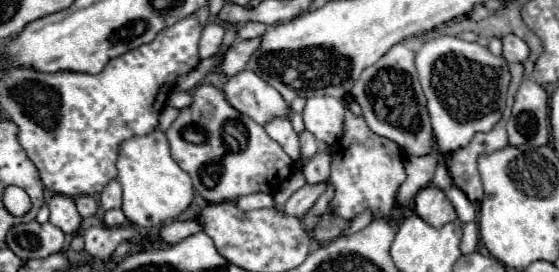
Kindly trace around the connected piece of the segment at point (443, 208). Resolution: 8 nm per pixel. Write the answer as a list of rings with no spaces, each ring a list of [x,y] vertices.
[[[424,187],[420,189],[420,193],[416,195],[416,213],[432,227],[440,229],[444,227],[446,223],[452,223],[458,219],[452,203],[448,201],[448,197],[436,189],[436,187]]]

